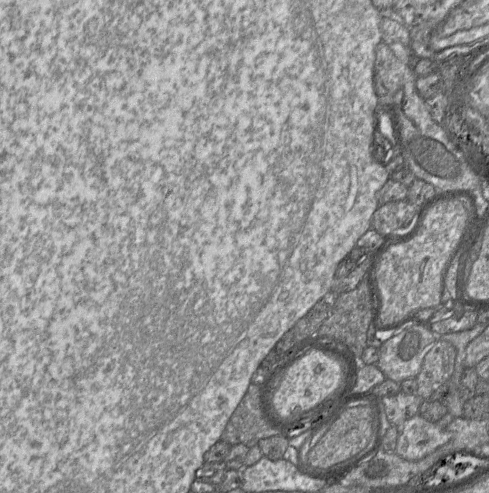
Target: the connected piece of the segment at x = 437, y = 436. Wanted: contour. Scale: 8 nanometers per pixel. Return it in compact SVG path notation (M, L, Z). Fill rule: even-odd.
M417 414L399 426L395 453L409 461L421 460L450 440L450 432Z

